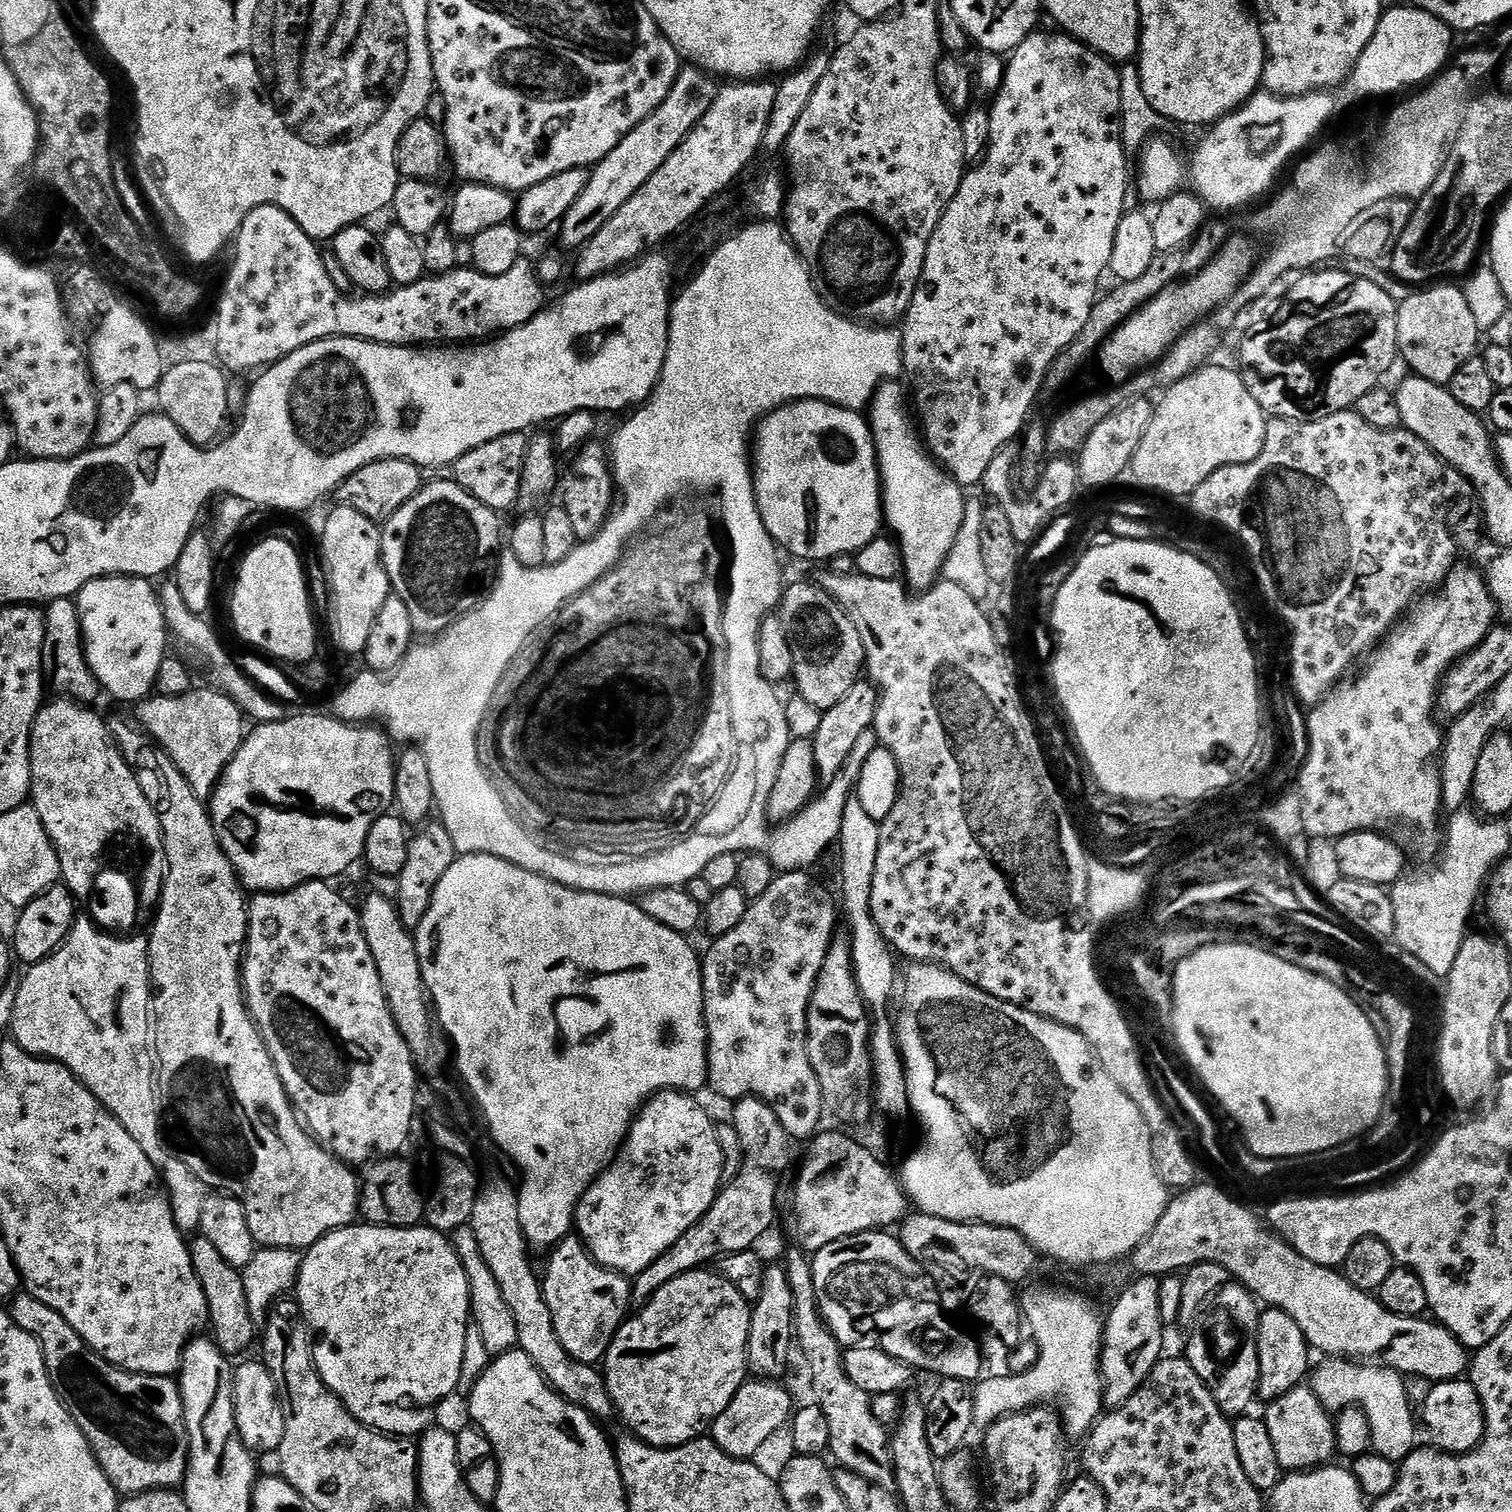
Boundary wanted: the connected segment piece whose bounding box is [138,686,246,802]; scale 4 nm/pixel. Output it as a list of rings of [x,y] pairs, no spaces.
[[[203,687],[181,696],[156,694],[145,699],[139,705],[138,723],[156,739],[160,747],[168,751],[178,770],[182,770],[186,782],[194,786],[194,794],[208,802],[221,774],[240,749],[246,735],[246,717],[231,698],[211,687]]]

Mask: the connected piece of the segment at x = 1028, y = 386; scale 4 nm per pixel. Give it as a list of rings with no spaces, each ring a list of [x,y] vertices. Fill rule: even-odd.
[[[1037,30],[1007,57],[1004,80],[994,94],[993,100],[996,101],[990,104],[988,113],[990,122],[988,152],[979,164],[965,171],[958,194],[950,202],[950,206],[946,206],[930,238],[920,284],[916,287],[914,298],[902,321],[904,372],[909,375],[907,383],[914,397],[914,408],[918,413],[918,424],[922,429],[923,439],[926,441],[929,453],[965,490],[971,490],[975,484],[976,487],[983,485],[984,475],[994,454],[1009,447],[1013,443],[1012,439],[1016,435],[1017,439],[1025,431],[1029,423],[1028,415],[1031,414],[1032,407],[1040,396],[1040,388],[1045,387],[1044,379],[1054,358],[1058,358],[1058,354],[1062,354],[1062,350],[1066,350],[1070,342],[1078,338],[1082,326],[1086,326],[1086,321],[1090,319],[1090,310],[1098,299],[1096,287],[1100,284],[1100,275],[1103,272],[1107,273],[1112,263],[1114,234],[1118,230],[1118,222],[1126,215],[1123,200],[1130,189],[1130,172],[1128,176],[1129,157],[1120,138],[1121,69],[1113,61],[1098,55],[1094,49],[1087,48],[1081,40],[1076,40],[1067,34],[1059,35],[1051,36],[1048,32]]]

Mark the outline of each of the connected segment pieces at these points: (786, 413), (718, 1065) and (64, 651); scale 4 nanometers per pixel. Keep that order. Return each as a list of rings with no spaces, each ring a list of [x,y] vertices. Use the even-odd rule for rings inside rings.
[[[796,400],[793,404],[785,404],[784,407],[774,410],[769,416],[764,417],[763,420],[759,421],[758,427],[754,432],[754,467],[752,470],[752,485],[756,491],[756,501],[758,502],[758,510],[762,514],[762,522],[766,526],[766,530],[772,539],[776,541],[777,545],[785,553],[789,552],[792,556],[797,556],[800,560],[824,560],[824,562],[830,562],[835,556],[852,556],[857,554],[869,544],[871,544],[877,537],[881,535],[880,524],[882,528],[882,521],[884,520],[884,506],[882,503],[882,485],[880,483],[880,463],[876,461],[876,443],[872,441],[872,430],[871,427],[860,412],[852,412],[848,408],[840,408],[837,404],[830,404],[827,400]]]
[[[788,870],[777,875],[776,880],[762,894],[762,898],[751,901],[746,910],[746,918],[730,930],[730,934],[715,937],[711,941],[708,953],[702,956],[702,971],[704,973],[704,1025],[708,1031],[708,1082],[707,1087],[713,1088],[722,1099],[727,1102],[741,1100],[744,1096],[756,1096],[760,1100],[765,1100],[767,1104],[775,1107],[778,1118],[782,1126],[786,1129],[789,1137],[793,1141],[804,1140],[808,1142],[821,1131],[820,1119],[826,1113],[822,1086],[818,1086],[818,1074],[814,1074],[814,1066],[810,1066],[810,1054],[808,1053],[808,1007],[812,991],[818,978],[818,970],[822,968],[822,962],[826,960],[826,950],[832,944],[832,937],[837,935],[836,912],[838,916],[838,904],[832,901],[832,896],[815,880],[808,876],[804,870]]]
[[[75,599],[53,600],[43,609],[43,613],[46,626],[42,650],[45,681],[51,687],[53,684],[61,697],[78,700],[85,706],[91,705],[91,700],[102,696],[102,689],[84,652],[84,631]]]

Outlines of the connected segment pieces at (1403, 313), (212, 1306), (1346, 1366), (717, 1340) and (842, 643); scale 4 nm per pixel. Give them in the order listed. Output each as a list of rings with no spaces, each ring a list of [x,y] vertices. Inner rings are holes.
[[[1436,286],[1413,291],[1410,298],[1398,304],[1396,347],[1399,359],[1405,360],[1415,375],[1446,386],[1452,381],[1454,374],[1458,374],[1460,367],[1477,355],[1481,347],[1480,338],[1482,342],[1482,329],[1478,322],[1474,322],[1474,313],[1459,287],[1432,287]]]
[[[202,1235],[191,1241],[188,1253],[194,1262],[194,1274],[198,1274],[198,1282],[202,1282],[202,1294],[206,1294],[211,1339],[216,1341],[225,1356],[236,1358],[239,1352],[246,1351],[258,1340],[258,1326],[246,1303],[246,1286],[241,1269],[230,1266],[230,1262],[226,1262],[226,1258],[222,1258],[218,1249]]]
[[[1328,1358],[1315,1365],[1310,1376],[1312,1393],[1329,1413],[1337,1414],[1353,1406],[1365,1412],[1372,1431],[1371,1451],[1393,1462],[1403,1462],[1417,1447],[1418,1420],[1412,1417],[1405,1377],[1393,1368],[1382,1368],[1372,1362]],[[1316,1372],[1316,1373],[1315,1373]],[[1312,1380],[1312,1381],[1311,1381]]]
[[[712,1270],[687,1272],[666,1282],[666,1286],[658,1289],[652,1299],[637,1311],[640,1312],[637,1316],[632,1314],[625,1319],[615,1336],[612,1337],[612,1344],[608,1347],[607,1354],[604,1355],[602,1375],[606,1390],[612,1399],[613,1409],[618,1413],[618,1416],[620,1412],[625,1426],[628,1427],[625,1429],[643,1444],[649,1444],[655,1448],[677,1448],[680,1444],[688,1444],[692,1440],[701,1439],[711,1429],[718,1414],[722,1414],[722,1410],[726,1410],[726,1406],[730,1406],[734,1394],[738,1394],[740,1387],[749,1379],[748,1339],[750,1338],[750,1318],[752,1317],[750,1302],[729,1280],[725,1280],[715,1271],[712,1271],[713,1273],[708,1271]]]
[[[789,583],[780,597],[778,615],[790,642],[790,654],[794,654],[794,685],[810,707],[823,713],[841,701],[850,686],[862,678],[866,661],[854,622],[846,618],[842,606],[834,602],[829,592],[812,584]]]

